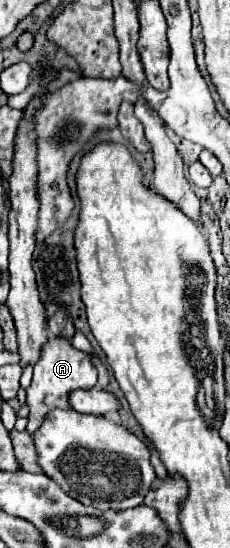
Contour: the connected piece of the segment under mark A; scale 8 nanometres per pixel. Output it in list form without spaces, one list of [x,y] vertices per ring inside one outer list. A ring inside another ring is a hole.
[[[49,338],[45,344],[39,362],[33,368],[33,382],[27,388],[27,406],[29,406],[29,424],[27,432],[37,432],[41,422],[45,420],[45,414],[49,410],[61,408],[61,410],[71,410],[69,406],[69,394],[71,390],[89,390],[97,384],[97,370],[91,364],[89,356],[77,348],[71,346],[69,340],[63,338]]]

